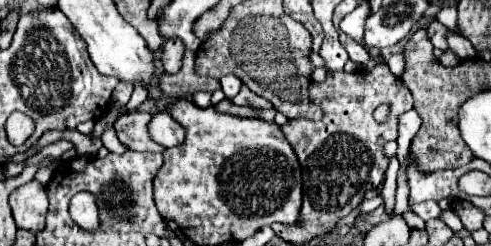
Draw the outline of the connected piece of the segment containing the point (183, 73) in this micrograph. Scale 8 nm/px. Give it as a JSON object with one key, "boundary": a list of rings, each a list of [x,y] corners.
{"boundary":[[[186,49],[184,51],[184,61],[182,61],[182,69],[176,75],[160,75],[160,89],[164,91],[164,95],[174,97],[174,99],[182,99],[182,97],[190,97],[198,91],[218,91],[220,89],[220,81],[218,79],[206,79],[206,77],[198,77],[194,73],[194,51]]]}

